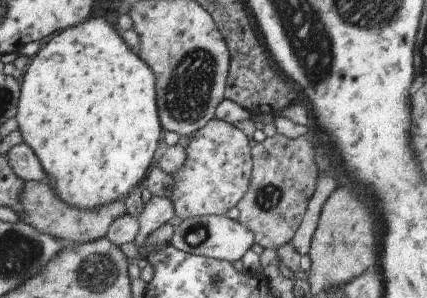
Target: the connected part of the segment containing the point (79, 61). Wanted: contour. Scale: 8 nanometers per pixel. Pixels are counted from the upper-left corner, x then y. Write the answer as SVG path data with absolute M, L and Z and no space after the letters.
M92 16L86 22L66 28L64 32L56 34L32 60L30 64L30 74L26 74L22 80L20 96L17 104L16 122L18 122L18 130L20 130L23 142L32 148L32 152L36 154L38 162L42 164L44 172L48 174L46 181L50 188L54 188L56 196L60 200L64 200L71 207L78 210L90 210L90 208L102 208L104 204L116 202L116 200L125 200L125 198L141 184L143 179L148 175L154 160L154 152L158 142L160 142L160 134L162 134L162 124L160 124L160 116L158 116L158 103L156 96L156 76L150 70L150 66L138 56L138 53L132 52L130 46L118 36L116 28L103 18L102 16Z

